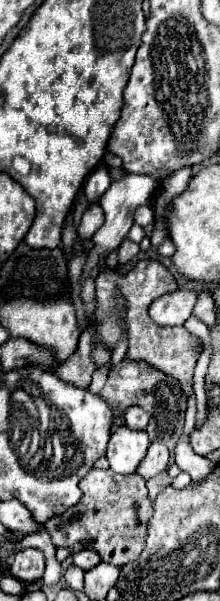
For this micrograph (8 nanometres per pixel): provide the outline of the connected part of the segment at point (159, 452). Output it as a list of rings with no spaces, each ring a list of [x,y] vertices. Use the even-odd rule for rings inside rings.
[[[152,442],[144,460],[138,464],[136,474],[150,480],[156,474],[160,474],[162,470],[166,470],[166,464],[168,464],[168,448],[162,442]]]

